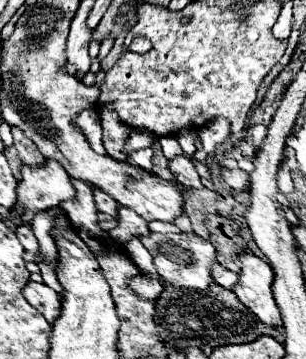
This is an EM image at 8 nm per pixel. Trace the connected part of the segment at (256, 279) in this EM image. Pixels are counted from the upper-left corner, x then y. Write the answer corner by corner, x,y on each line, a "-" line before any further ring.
241,253
239,255
241,273
239,281
233,287
233,293
239,297
239,301
251,309
265,325
283,327
281,311
273,299
273,271
269,263
259,259
253,253

